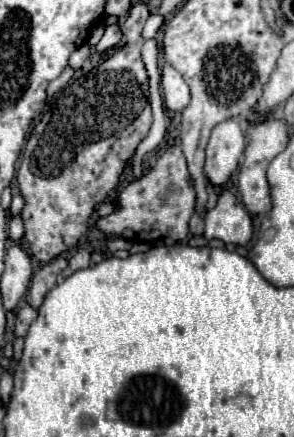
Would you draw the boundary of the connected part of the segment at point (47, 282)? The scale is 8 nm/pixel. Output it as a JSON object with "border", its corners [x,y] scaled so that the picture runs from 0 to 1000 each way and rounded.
{"border":[[[194,588],[180,597],[167,597],[146,616],[133,616],[112,634],[105,634],[105,657],[99,657],[99,670],[92,670],[92,693],[105,703],[133,703],[146,693],[146,680],[153,670],[187,652],[194,643],[194,629],[228,611],[228,597],[221,588]]]}

